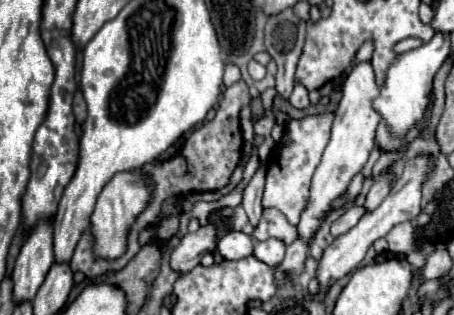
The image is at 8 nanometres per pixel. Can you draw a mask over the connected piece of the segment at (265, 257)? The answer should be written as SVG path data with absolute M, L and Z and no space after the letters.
M268 238L264 242L256 242L256 248L254 248L254 256L270 266L280 264L284 254L286 254L286 244L280 242L280 238Z

